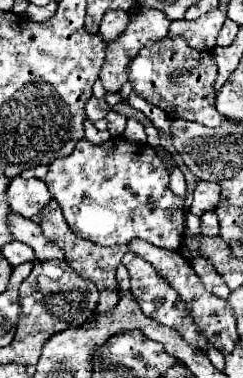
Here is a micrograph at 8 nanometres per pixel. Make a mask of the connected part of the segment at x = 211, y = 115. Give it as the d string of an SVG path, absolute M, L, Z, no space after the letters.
M167 36L161 40L153 40L139 50L139 54L131 60L129 68L129 82L133 90L143 96L149 104L161 108L169 114L169 118L183 118L193 120L203 126L219 126L223 116L215 110L215 92L213 84L217 80L217 66L213 64L211 50L197 52L189 48L185 40L177 36Z

